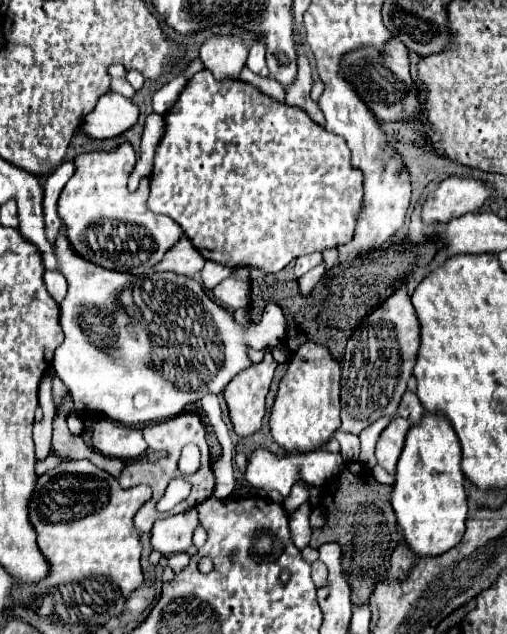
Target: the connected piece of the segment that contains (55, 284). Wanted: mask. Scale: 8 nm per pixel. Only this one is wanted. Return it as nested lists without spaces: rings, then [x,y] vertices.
[[[46,271],[44,273],[44,283],[46,283],[46,289],[56,303],[60,303],[66,297],[66,279],[60,273]]]

